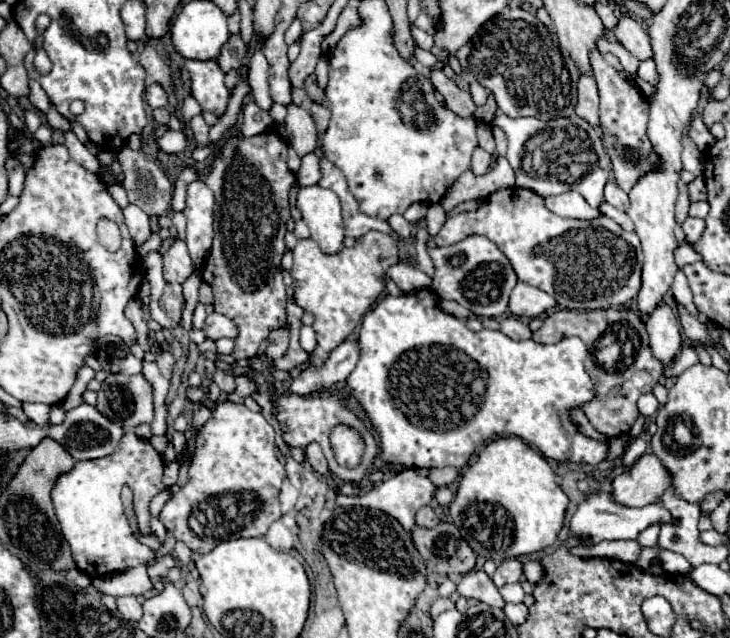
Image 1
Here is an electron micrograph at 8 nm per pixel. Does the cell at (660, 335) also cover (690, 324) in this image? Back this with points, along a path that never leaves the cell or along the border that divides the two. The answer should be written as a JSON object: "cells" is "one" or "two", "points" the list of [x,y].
{"cells":"two","points":[[674,305],[676,308],[676,312],[678,312],[679,314],[680,324],[682,325],[682,334],[684,337]]}

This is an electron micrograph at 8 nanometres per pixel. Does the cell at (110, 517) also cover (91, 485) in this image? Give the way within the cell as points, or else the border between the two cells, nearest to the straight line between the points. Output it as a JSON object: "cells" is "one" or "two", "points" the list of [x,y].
{"cells":"one","points":[[105,502]]}

